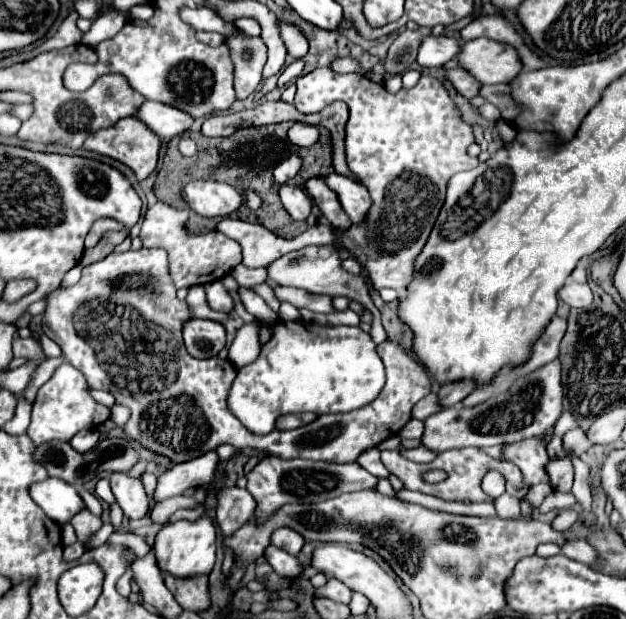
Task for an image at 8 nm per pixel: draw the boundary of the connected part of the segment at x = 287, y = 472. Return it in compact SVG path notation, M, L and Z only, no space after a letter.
M275 456L263 458L247 476L247 490L257 498L257 518L267 518L283 504L295 504L295 502L323 502L329 498L337 498L347 492L367 490L377 484L377 478L371 476L367 470L363 470L357 462L349 464L331 464L331 462L313 462L313 460L281 460Z

